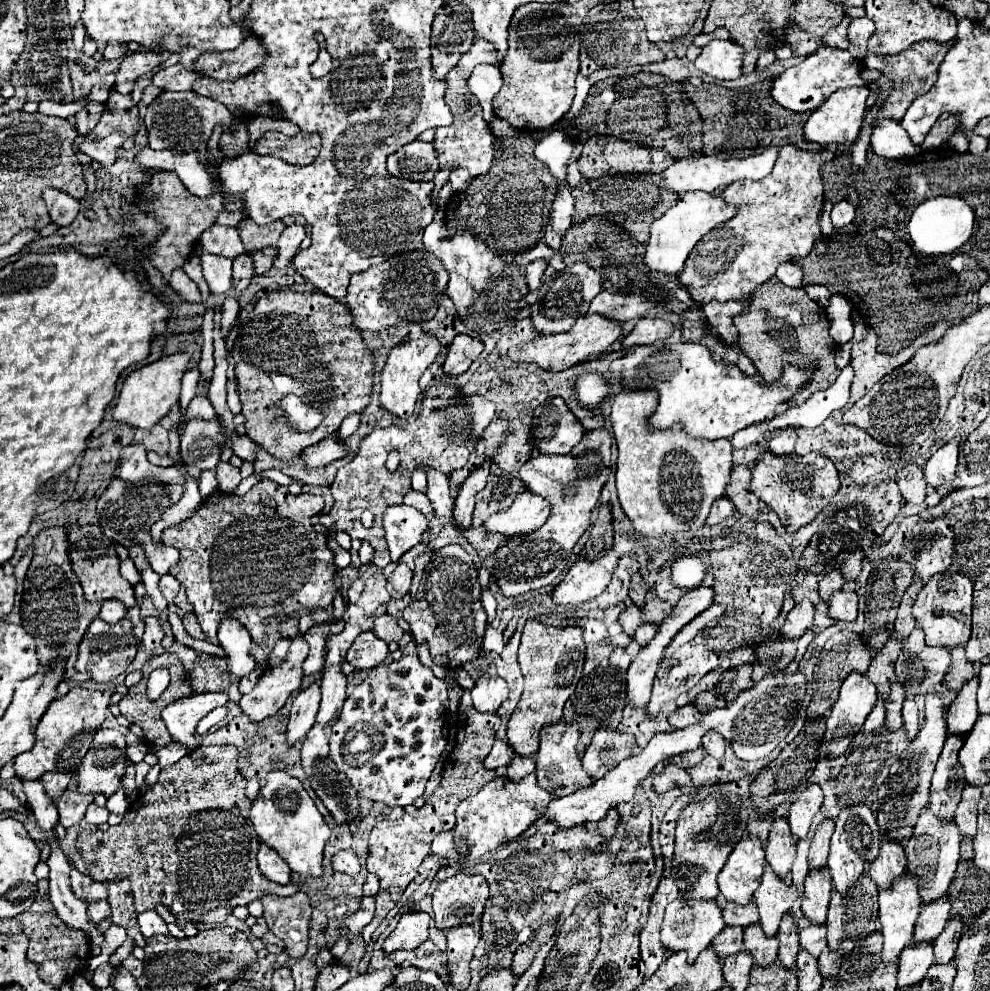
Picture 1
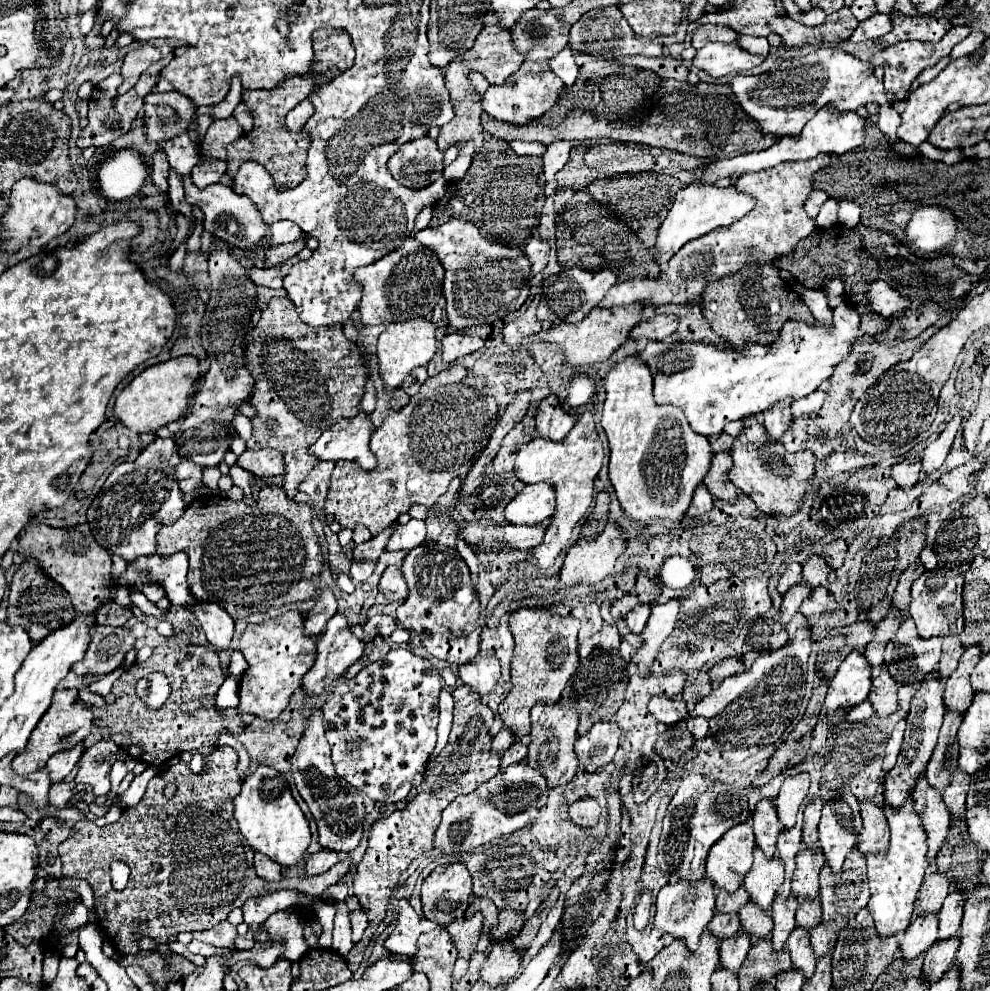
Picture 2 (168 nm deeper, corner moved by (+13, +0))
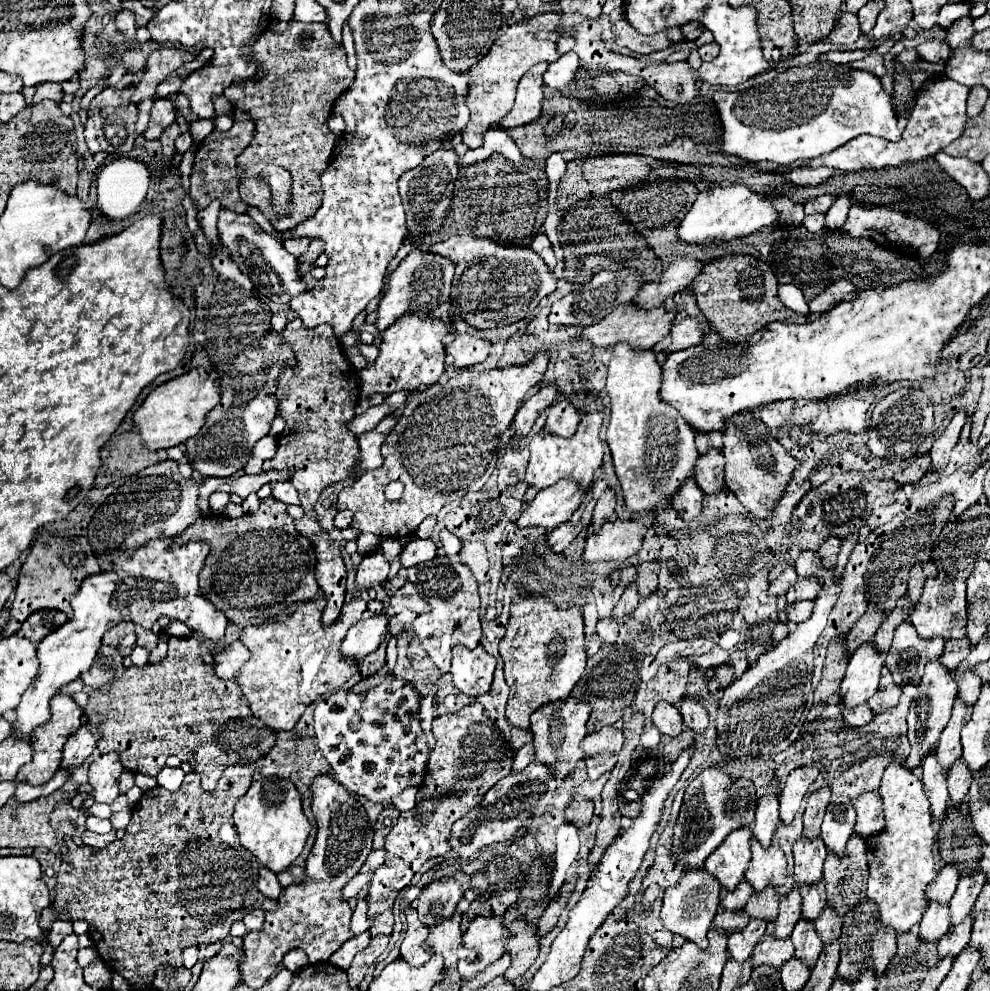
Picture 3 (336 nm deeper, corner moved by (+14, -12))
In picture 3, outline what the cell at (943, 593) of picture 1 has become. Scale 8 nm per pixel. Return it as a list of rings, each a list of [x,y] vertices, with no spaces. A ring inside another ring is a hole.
[[[939,574],[935,578],[927,578],[923,594],[911,612],[911,622],[919,630],[923,638],[943,636],[943,638],[963,638],[967,626],[967,602],[965,602],[965,582],[951,578],[947,574]]]

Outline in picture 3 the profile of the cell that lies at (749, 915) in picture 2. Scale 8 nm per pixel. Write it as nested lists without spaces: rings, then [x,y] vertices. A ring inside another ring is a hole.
[[[765,888],[765,892],[753,892],[753,896],[749,898],[749,904],[745,904],[745,912],[749,912],[749,916],[753,916],[753,918],[775,920],[777,904],[779,904],[777,890]]]

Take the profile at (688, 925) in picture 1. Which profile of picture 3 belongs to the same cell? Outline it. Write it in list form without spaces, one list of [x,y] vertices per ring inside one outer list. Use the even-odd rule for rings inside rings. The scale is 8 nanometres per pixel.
[[[705,870],[685,872],[677,884],[673,884],[665,890],[663,908],[661,908],[661,918],[663,918],[665,928],[695,942],[699,948],[705,948],[709,944],[707,932],[709,932],[713,918],[717,914],[717,908],[719,908],[719,890],[721,890],[719,880],[715,876],[709,876],[709,872],[705,872]]]

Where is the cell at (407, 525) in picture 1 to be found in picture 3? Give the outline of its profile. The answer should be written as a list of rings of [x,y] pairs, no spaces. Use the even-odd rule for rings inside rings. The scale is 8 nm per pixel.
[[[411,538],[407,548],[401,552],[401,564],[405,568],[423,564],[427,560],[433,560],[437,556],[437,546],[433,540],[421,540],[421,538]]]

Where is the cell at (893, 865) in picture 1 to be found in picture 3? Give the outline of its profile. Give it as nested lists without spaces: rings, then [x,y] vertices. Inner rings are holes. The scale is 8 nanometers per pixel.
[[[863,790],[855,798],[853,808],[857,812],[857,824],[855,824],[857,834],[861,834],[863,838],[869,838],[883,830],[885,820],[883,820],[881,796],[877,790]]]

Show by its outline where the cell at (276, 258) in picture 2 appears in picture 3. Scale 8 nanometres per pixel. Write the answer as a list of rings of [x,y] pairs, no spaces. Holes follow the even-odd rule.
[[[311,240],[311,246],[309,246],[307,254],[303,254],[299,258],[299,262],[311,262],[313,264],[323,254],[323,250],[325,250],[325,242],[323,240]]]

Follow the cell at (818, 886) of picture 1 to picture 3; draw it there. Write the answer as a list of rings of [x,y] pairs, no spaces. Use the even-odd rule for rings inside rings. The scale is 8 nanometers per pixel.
[[[799,838],[793,844],[793,858],[795,858],[795,882],[797,884],[815,884],[823,876],[823,862],[827,850],[821,838]]]

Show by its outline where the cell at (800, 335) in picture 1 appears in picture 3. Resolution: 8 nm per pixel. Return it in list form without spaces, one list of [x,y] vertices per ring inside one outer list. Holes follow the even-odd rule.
[[[733,250],[731,254],[717,256],[705,262],[705,268],[691,282],[693,294],[711,328],[727,342],[745,342],[751,334],[767,326],[769,322],[795,322],[805,324],[807,316],[795,314],[777,296],[777,278],[773,270],[759,258]]]

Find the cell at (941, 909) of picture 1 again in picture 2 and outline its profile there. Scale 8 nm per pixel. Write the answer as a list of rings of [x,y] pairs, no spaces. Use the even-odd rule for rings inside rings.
[[[932,874],[922,882],[914,910],[920,912],[918,916],[922,916],[924,912],[938,914],[946,896],[948,896],[948,878],[944,874]]]

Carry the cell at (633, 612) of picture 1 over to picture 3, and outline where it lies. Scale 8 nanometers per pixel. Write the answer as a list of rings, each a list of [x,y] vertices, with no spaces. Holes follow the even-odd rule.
[[[631,584],[631,586],[625,588],[625,592],[623,592],[623,596],[621,596],[621,602],[619,602],[617,608],[615,608],[617,616],[623,616],[623,614],[633,612],[635,606],[637,606],[637,602],[639,602],[639,592],[637,592],[637,586]]]

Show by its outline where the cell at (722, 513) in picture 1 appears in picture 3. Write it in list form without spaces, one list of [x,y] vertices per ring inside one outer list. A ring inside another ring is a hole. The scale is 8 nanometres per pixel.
[[[691,478],[685,480],[685,484],[681,484],[681,490],[677,490],[677,496],[673,496],[671,502],[683,520],[693,520],[703,510],[703,492],[701,488],[697,488],[697,482]]]

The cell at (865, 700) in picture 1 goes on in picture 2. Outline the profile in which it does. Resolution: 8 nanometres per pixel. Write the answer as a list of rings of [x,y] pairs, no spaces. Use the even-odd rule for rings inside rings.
[[[850,652],[846,660],[840,664],[836,676],[832,678],[826,694],[826,718],[830,724],[846,720],[848,712],[866,700],[872,686],[870,664],[864,660],[860,652]]]

